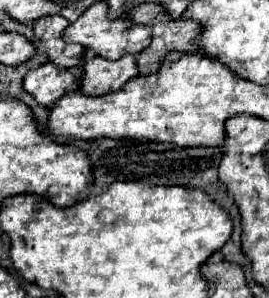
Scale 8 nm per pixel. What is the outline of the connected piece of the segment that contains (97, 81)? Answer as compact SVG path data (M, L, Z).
M95 55L95 57L83 59L81 69L83 69L83 75L81 75L79 91L89 97L101 97L107 93L115 93L129 79L137 75L133 55L125 55L117 61L109 61L109 59Z

